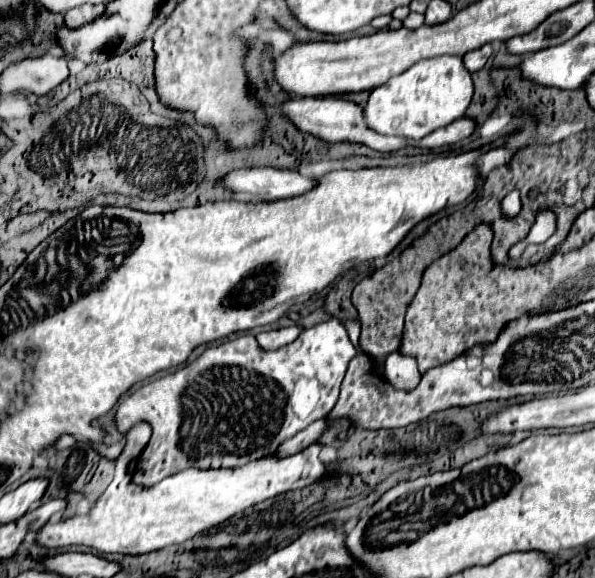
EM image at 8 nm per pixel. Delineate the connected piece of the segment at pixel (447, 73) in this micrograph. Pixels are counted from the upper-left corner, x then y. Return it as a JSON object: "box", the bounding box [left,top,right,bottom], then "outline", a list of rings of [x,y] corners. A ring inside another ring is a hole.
{"box":[365,54,471,140],"outline":[[[443,54],[435,58],[423,58],[409,70],[393,76],[383,86],[373,88],[365,106],[365,118],[367,124],[379,134],[419,140],[425,134],[461,118],[471,102],[471,96],[471,72],[465,68],[463,56]]]}

